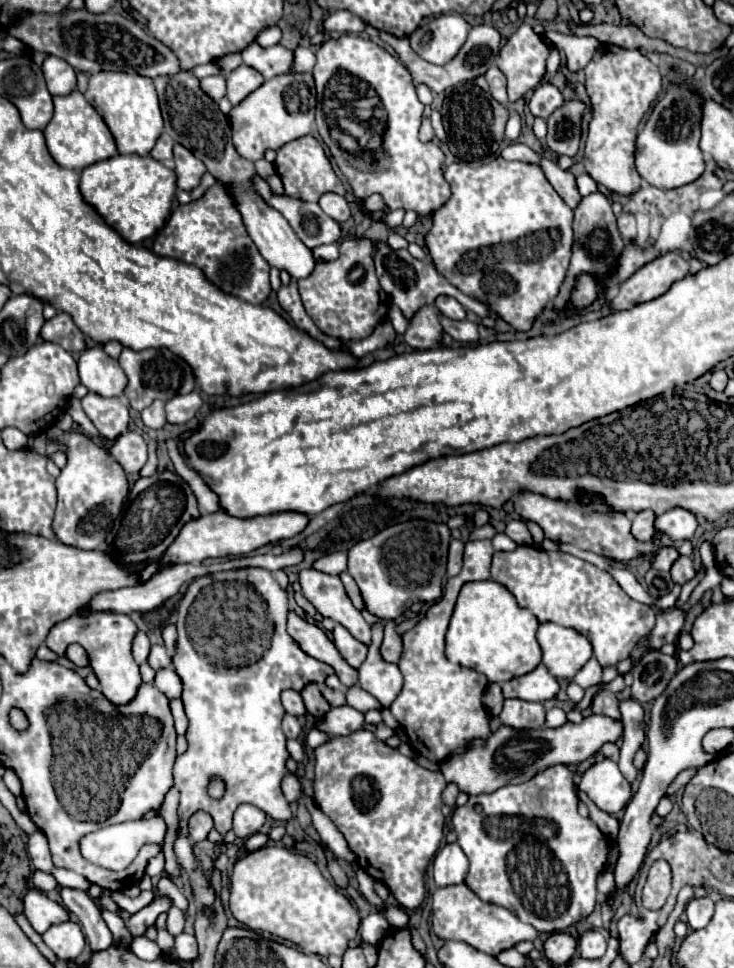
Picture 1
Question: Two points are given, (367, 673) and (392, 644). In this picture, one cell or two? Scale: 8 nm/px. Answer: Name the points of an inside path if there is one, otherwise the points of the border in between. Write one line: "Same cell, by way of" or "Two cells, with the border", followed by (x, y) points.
Two cells, with the border (384, 628), (383, 640), (379, 649), (380, 656), (386, 662), (397, 663)

